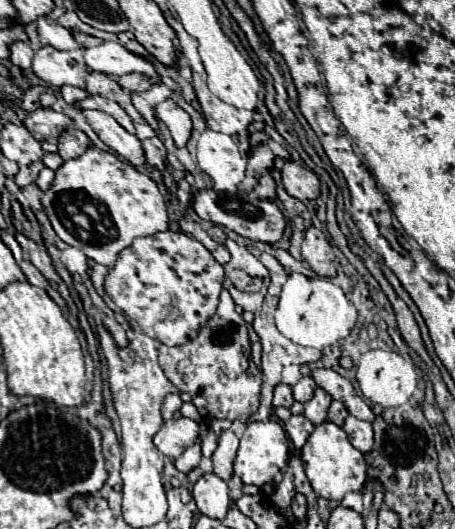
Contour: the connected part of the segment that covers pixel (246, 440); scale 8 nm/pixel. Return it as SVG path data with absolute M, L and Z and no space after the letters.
M252 421L248 423L244 435L240 437L240 447L238 455L234 461L234 473L246 483L246 485L256 485L262 487L282 473L282 469L288 465L290 459L290 441L286 431L278 421Z

